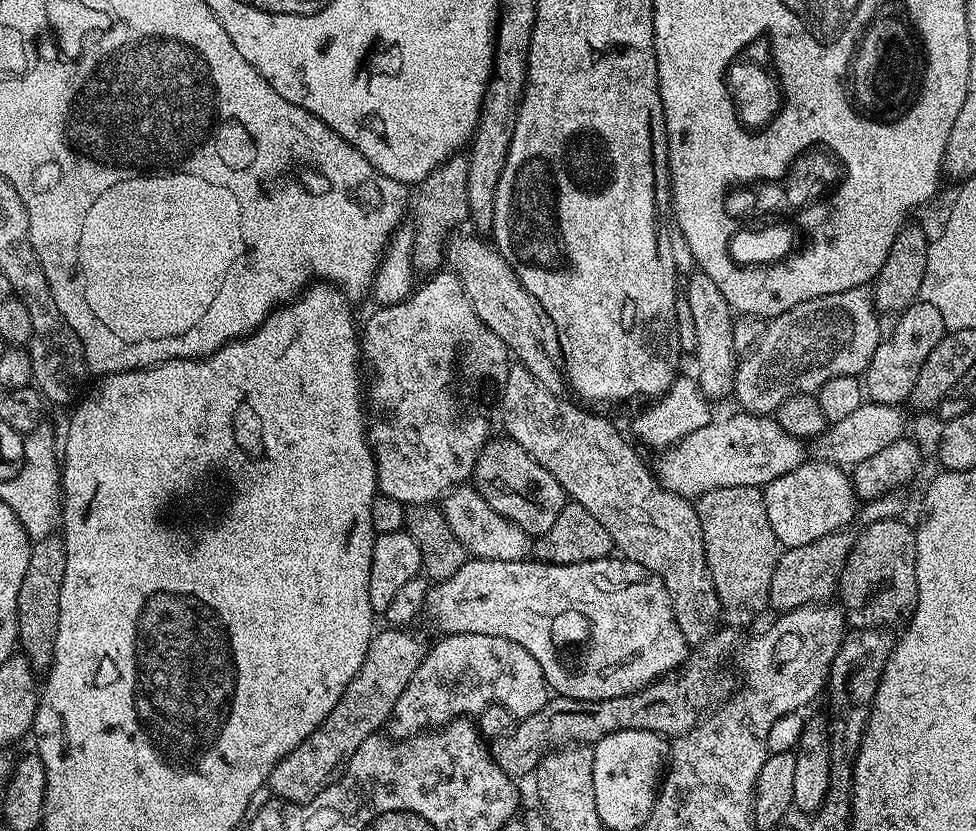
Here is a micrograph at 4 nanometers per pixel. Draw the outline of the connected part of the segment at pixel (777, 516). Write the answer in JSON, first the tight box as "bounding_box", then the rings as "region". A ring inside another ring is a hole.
{"bounding_box":[763,458,858,549],"region":[[[819,458],[811,462],[799,464],[790,474],[782,474],[782,478],[774,478],[763,489],[764,505],[766,506],[766,518],[770,518],[770,530],[774,530],[777,545],[785,549],[806,546],[806,542],[814,542],[831,532],[839,532],[855,519],[858,512],[858,501],[855,497],[855,488],[851,477],[839,464],[834,464]]]}

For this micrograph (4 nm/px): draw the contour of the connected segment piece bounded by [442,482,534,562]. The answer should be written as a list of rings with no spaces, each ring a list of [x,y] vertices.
[[[465,482],[443,497],[442,511],[446,522],[450,522],[450,530],[454,530],[454,536],[462,542],[469,557],[490,562],[518,562],[533,555],[533,537],[514,522],[499,516],[494,506],[490,506],[490,502],[486,502],[471,483]]]

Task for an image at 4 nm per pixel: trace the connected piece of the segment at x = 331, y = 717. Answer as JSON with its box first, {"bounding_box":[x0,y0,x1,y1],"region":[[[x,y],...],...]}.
{"bounding_box":[267,627,426,804],"region":[[[385,627],[385,632],[377,631],[366,650],[362,670],[354,674],[350,686],[338,698],[338,706],[326,714],[326,722],[302,742],[302,746],[289,754],[268,776],[267,786],[272,789],[275,799],[289,804],[306,804],[324,788],[329,788],[341,776],[350,762],[354,750],[366,742],[366,738],[377,735],[392,718],[392,711],[402,698],[402,690],[414,678],[418,666],[422,666],[426,644],[412,630]]]}

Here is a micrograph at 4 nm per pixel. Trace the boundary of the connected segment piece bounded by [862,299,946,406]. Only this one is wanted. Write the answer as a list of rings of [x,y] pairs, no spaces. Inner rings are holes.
[[[922,299],[899,313],[895,320],[892,333],[889,336],[887,333],[881,339],[880,345],[874,350],[874,358],[870,358],[867,370],[862,373],[862,387],[867,399],[874,404],[900,406],[911,397],[914,382],[918,382],[918,373],[922,370],[922,362],[926,362],[930,350],[938,346],[946,331],[942,313]]]

